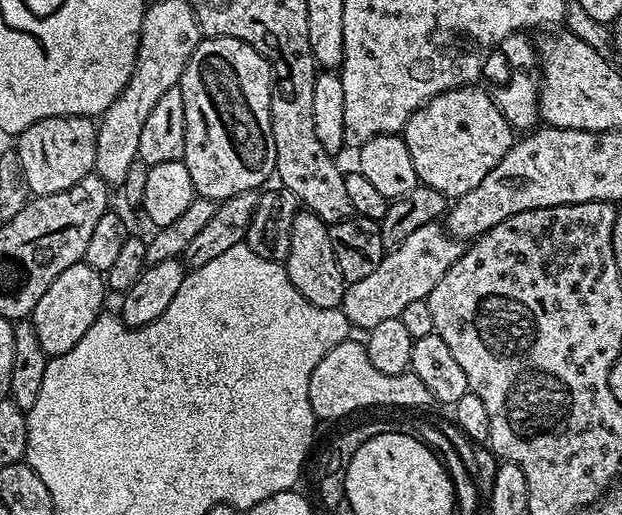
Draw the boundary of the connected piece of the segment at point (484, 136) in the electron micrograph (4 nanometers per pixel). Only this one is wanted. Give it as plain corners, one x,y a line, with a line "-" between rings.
469,85
456,87
422,105
410,117
410,121
406,121
402,137
406,141
406,149
410,149
410,161
414,161
417,180
423,186
438,189
438,193
455,201
476,188
486,178
486,173
490,173
490,169
494,169
494,165
506,157
514,142
514,129
489,92
487,95
480,85

